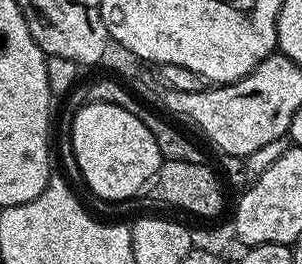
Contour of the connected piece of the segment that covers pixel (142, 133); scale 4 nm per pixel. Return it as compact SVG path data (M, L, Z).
M86 102L84 106L73 115L73 159L86 185L101 199L129 199L139 194L145 182L156 176L163 162L159 145L155 145L155 137L151 137L151 129L147 129L147 125L143 125L143 121L121 103Z

